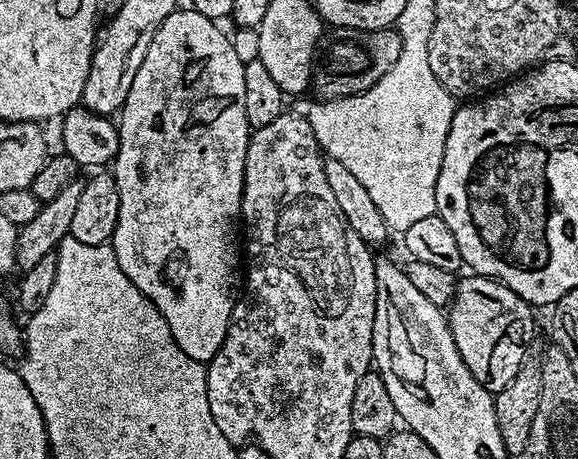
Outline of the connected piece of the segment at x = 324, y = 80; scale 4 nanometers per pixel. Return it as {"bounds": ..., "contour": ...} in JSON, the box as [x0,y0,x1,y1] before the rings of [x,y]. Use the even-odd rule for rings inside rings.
{"bounds":[312,28,402,100],"contour":[[[335,28],[323,35],[318,42],[312,73],[312,92],[318,100],[338,100],[342,96],[359,96],[366,92],[400,58],[402,39],[394,28],[384,30],[356,30],[355,28]]]}

